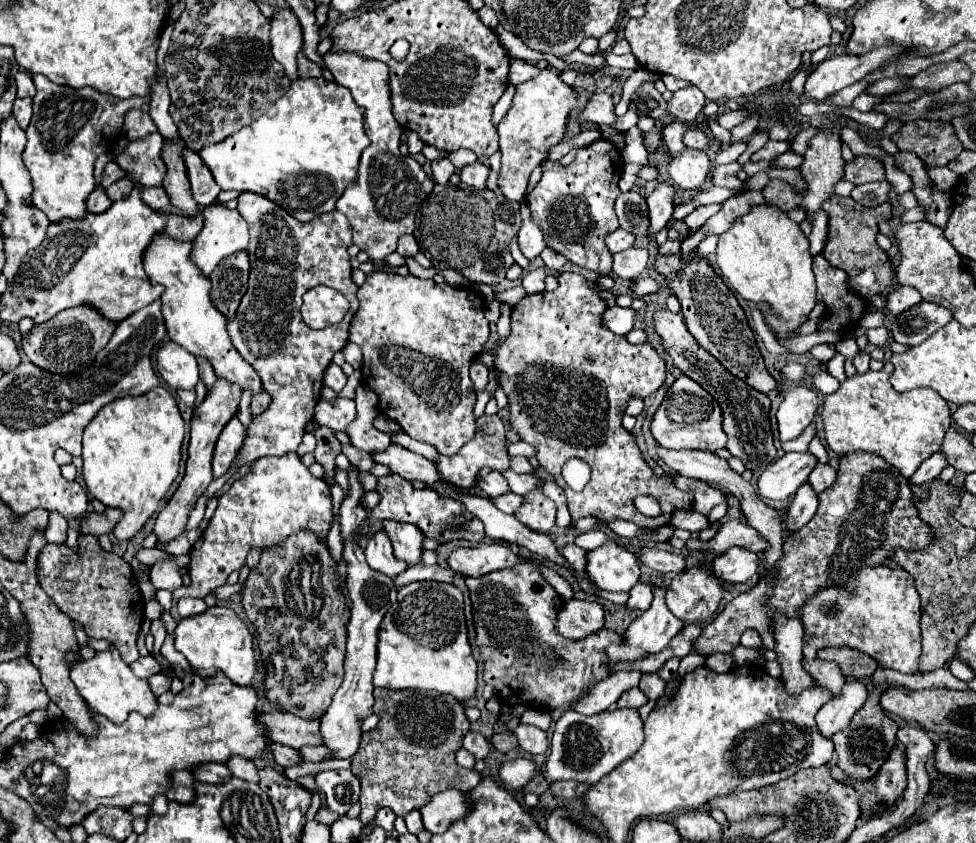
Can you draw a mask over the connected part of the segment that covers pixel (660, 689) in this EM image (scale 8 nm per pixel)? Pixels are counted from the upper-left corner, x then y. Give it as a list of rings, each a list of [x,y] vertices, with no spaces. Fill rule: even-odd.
[[[643,674],[639,688],[649,700],[657,702],[663,696],[663,692],[665,692],[665,682],[657,674]]]

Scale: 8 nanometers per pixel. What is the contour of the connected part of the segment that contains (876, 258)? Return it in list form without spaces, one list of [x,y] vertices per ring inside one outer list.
[[[833,196],[831,200],[827,200],[823,204],[823,210],[829,214],[829,238],[827,238],[823,256],[835,268],[841,268],[849,274],[851,290],[863,298],[889,290],[895,280],[895,268],[893,268],[893,262],[889,260],[887,252],[883,252],[877,246],[877,234],[879,234],[879,222],[891,220],[891,210],[893,210],[891,202],[865,212],[865,208],[861,204],[857,204],[853,198]]]

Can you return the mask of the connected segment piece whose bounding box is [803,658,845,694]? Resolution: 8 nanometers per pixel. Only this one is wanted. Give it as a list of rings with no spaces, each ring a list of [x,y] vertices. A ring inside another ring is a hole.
[[[815,658],[815,660],[811,660],[811,662],[803,662],[805,664],[805,670],[807,672],[811,672],[813,674],[813,678],[817,680],[817,684],[819,686],[823,686],[823,688],[827,688],[827,690],[831,690],[831,694],[839,694],[843,688],[843,682],[845,682],[845,678],[843,678],[843,674],[839,672],[839,666],[837,664],[833,664],[833,662],[823,662],[823,660],[819,660],[819,658]]]

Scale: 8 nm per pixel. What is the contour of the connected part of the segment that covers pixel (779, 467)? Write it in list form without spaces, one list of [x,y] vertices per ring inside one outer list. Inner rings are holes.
[[[789,452],[783,458],[777,458],[775,466],[769,464],[769,468],[759,476],[759,496],[769,500],[785,500],[793,496],[815,464],[817,458],[811,452]]]

